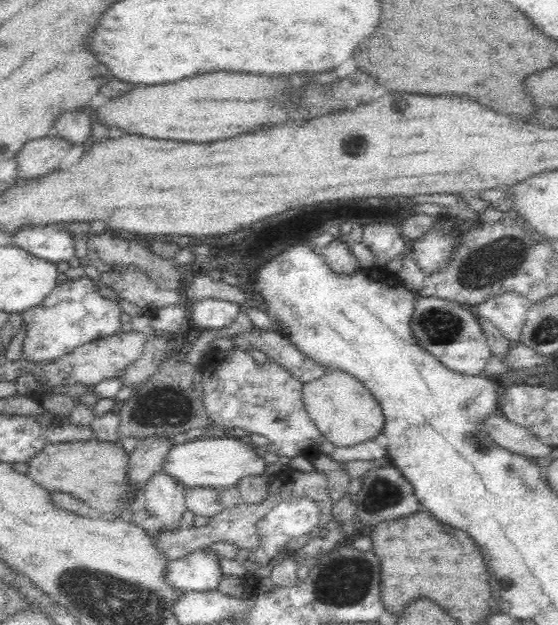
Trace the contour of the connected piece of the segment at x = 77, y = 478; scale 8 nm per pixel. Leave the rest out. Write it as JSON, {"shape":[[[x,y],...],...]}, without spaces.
{"shape":[[[68,441],[68,443],[48,443],[36,457],[28,463],[30,479],[42,485],[46,491],[62,491],[82,499],[92,507],[94,515],[108,519],[130,519],[130,507],[138,499],[138,481],[130,477],[130,457],[122,449],[122,441]]]}

